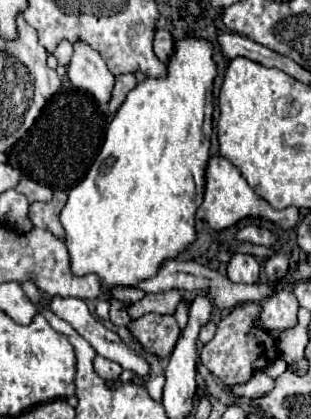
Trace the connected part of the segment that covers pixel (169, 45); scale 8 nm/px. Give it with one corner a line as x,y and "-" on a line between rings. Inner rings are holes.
157,29
155,33
155,41
153,41
153,47
155,47
155,53
157,57
163,61
163,63
169,63
171,55
173,55
173,35
169,29

